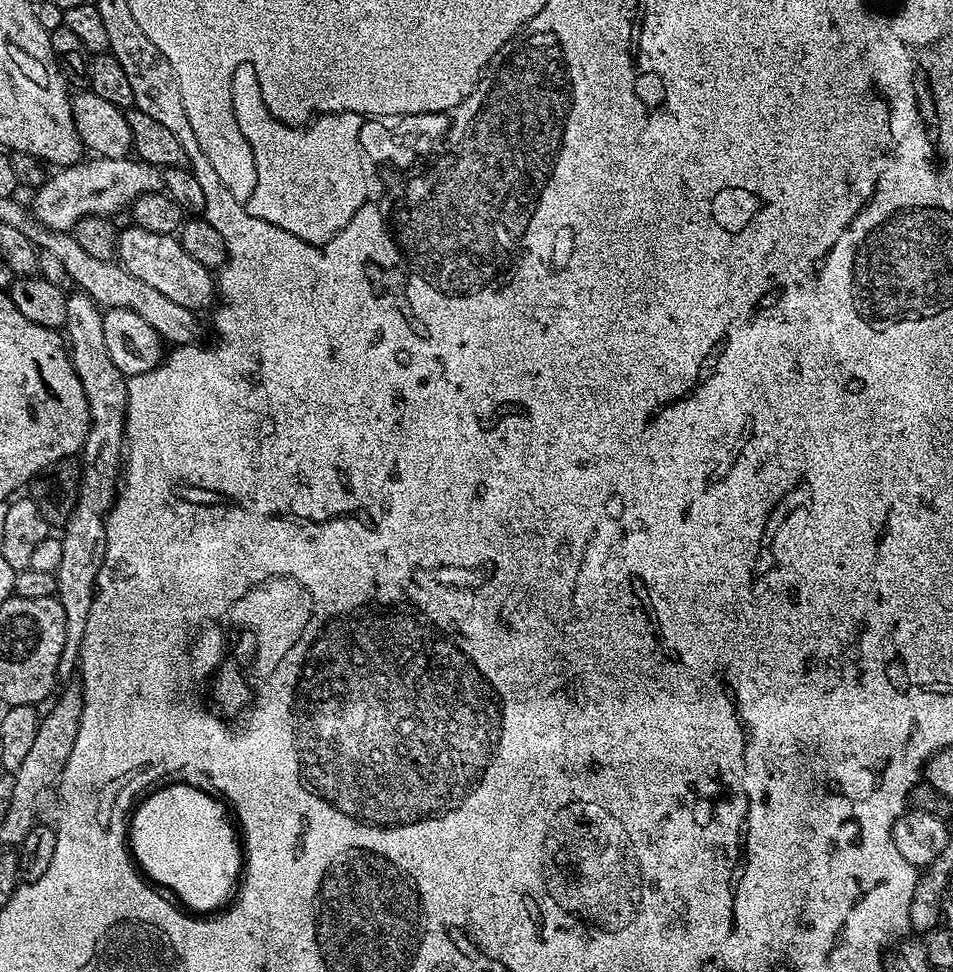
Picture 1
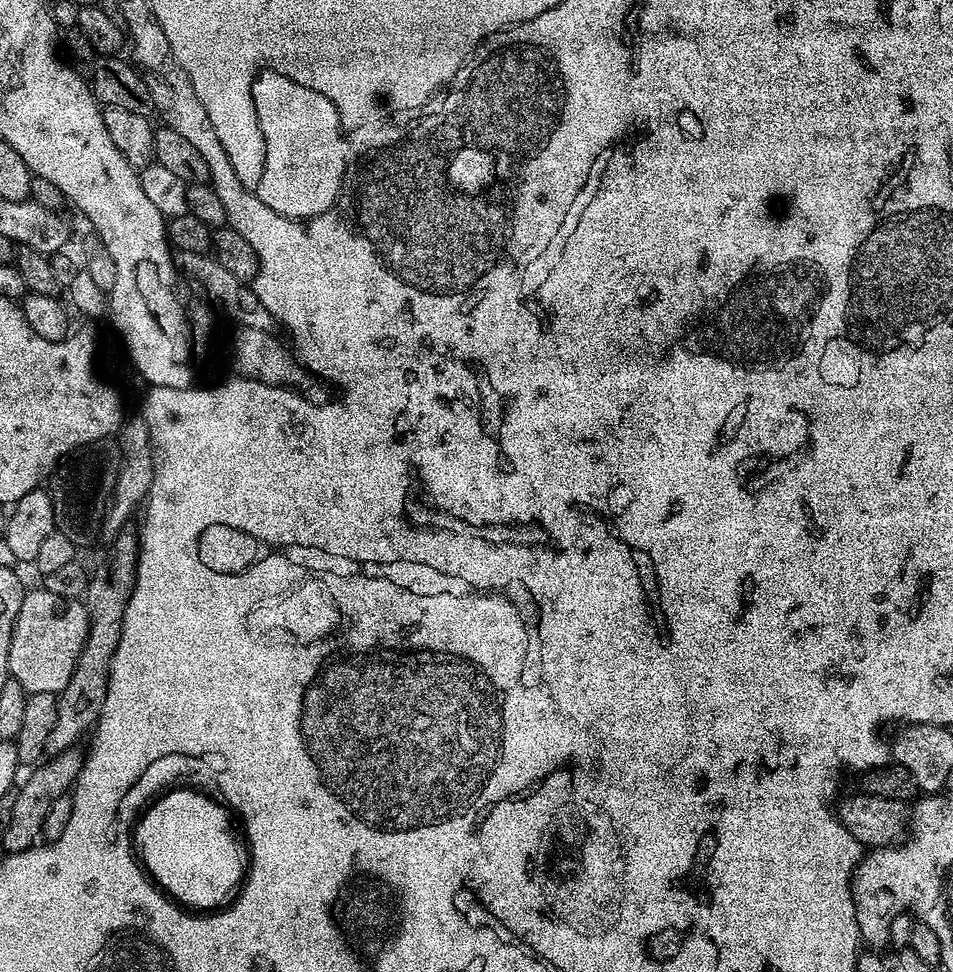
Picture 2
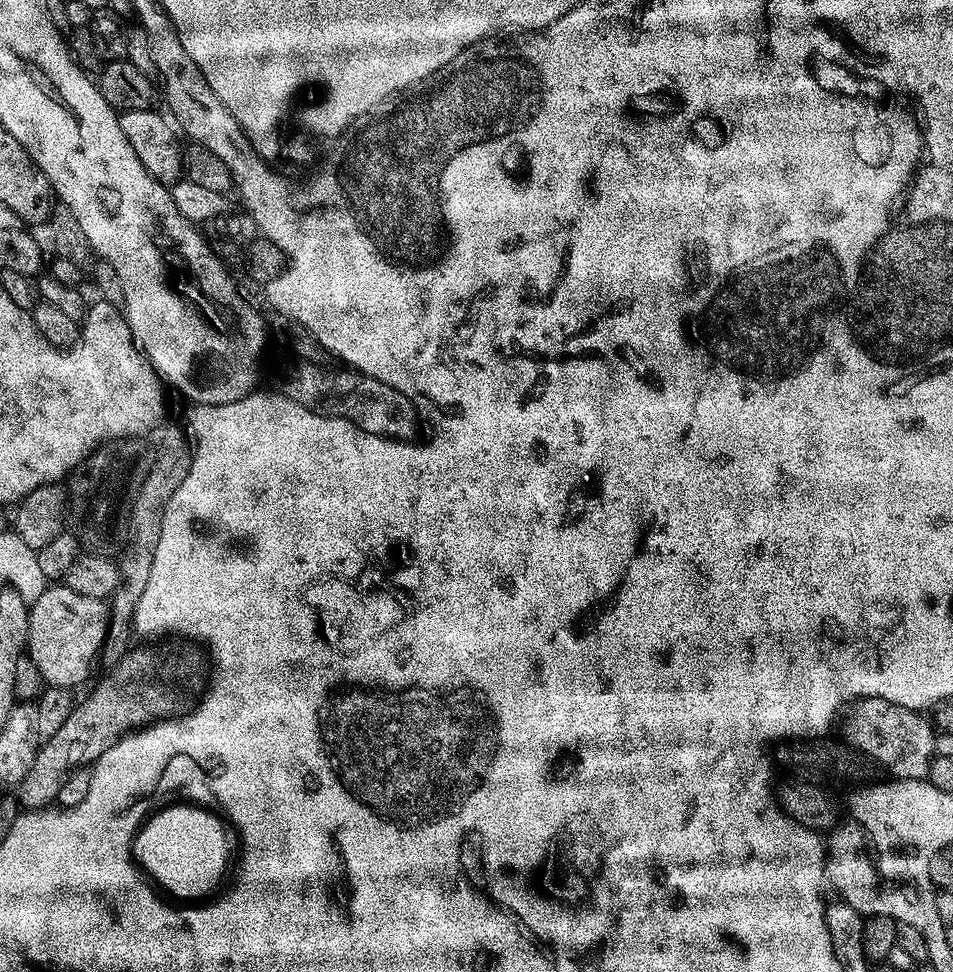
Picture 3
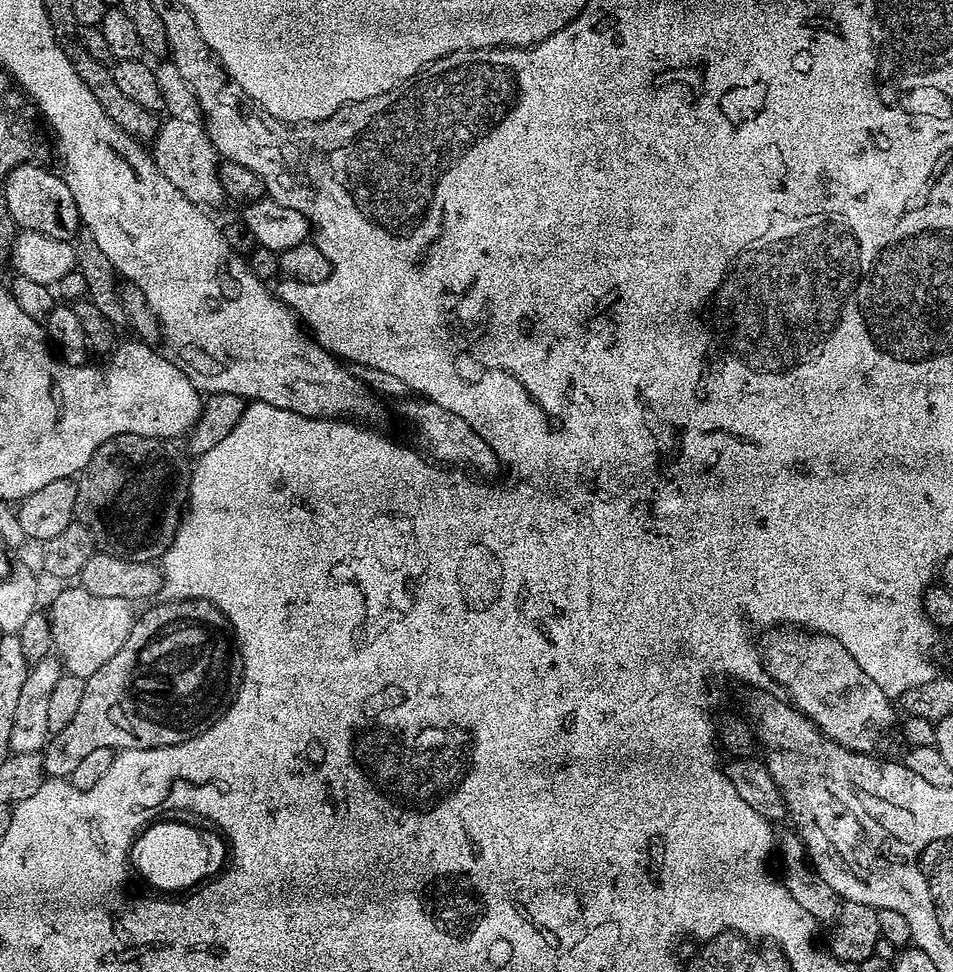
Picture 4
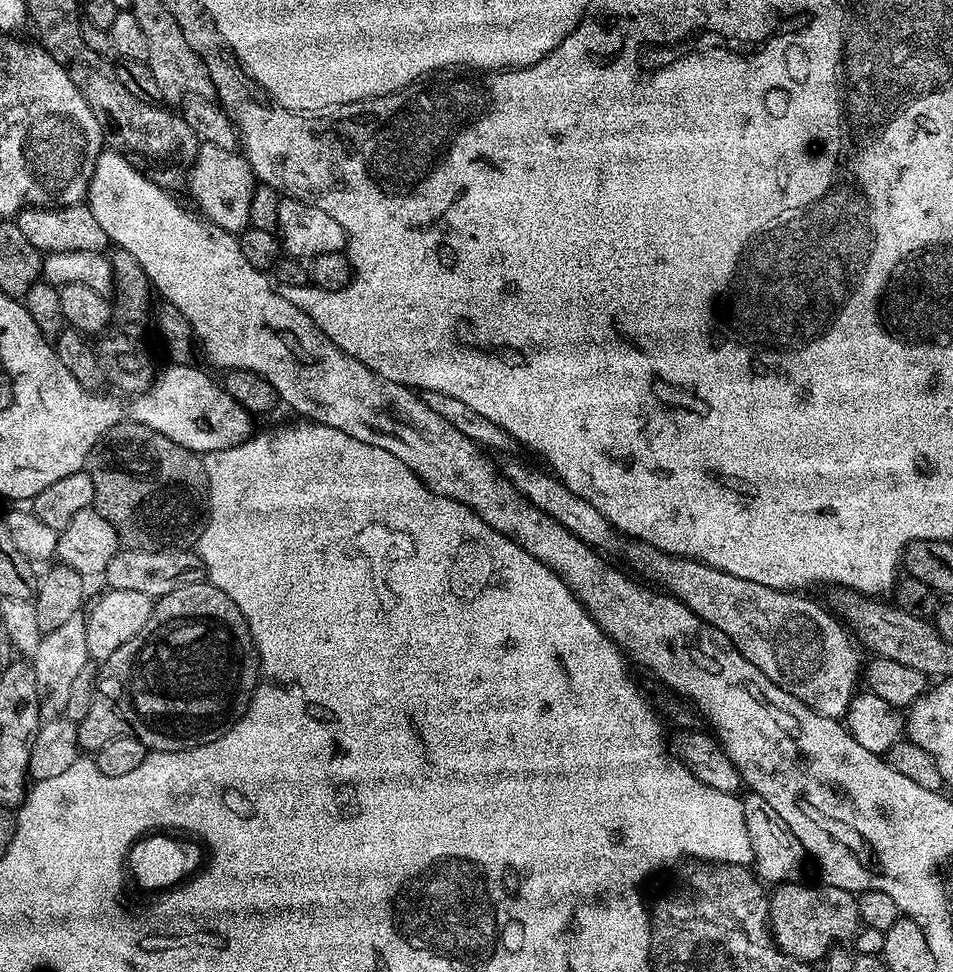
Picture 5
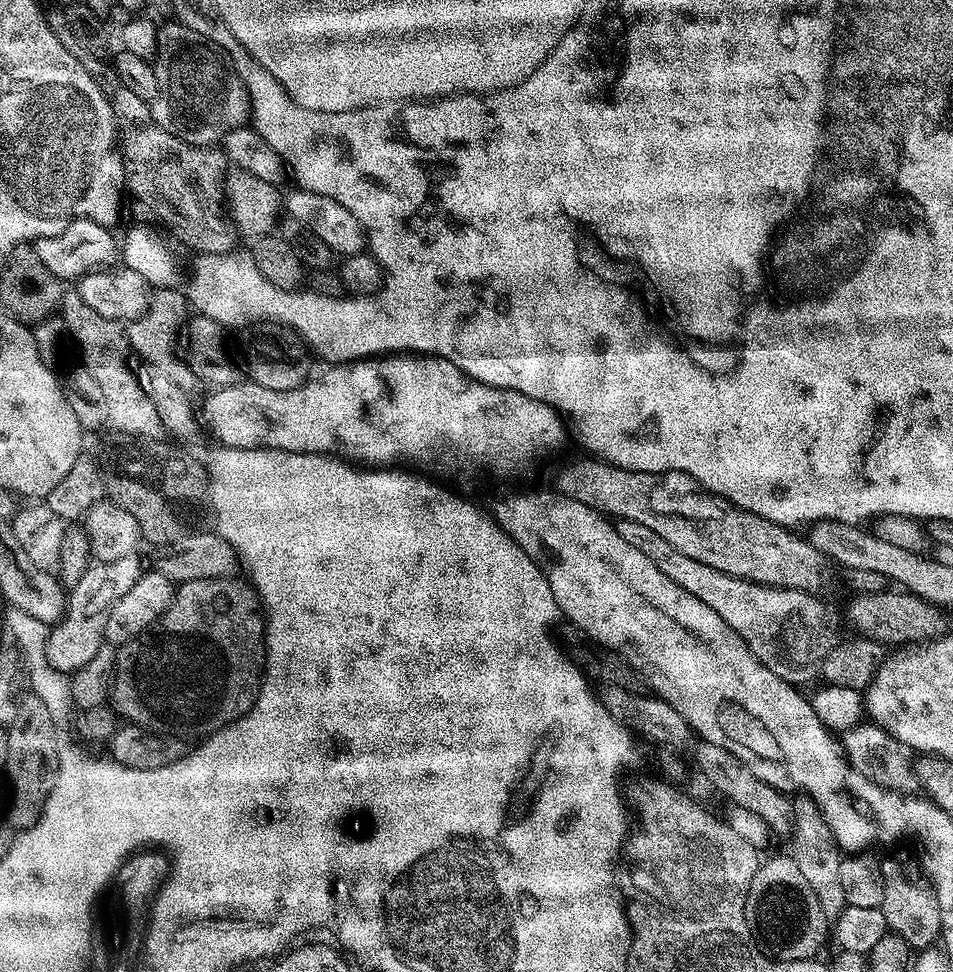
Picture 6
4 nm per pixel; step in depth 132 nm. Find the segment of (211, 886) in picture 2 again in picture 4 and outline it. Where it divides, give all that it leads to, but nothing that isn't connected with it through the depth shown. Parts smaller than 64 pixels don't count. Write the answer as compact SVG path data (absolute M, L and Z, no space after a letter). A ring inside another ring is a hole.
M176 818L165 820L165 824L149 823L132 841L131 867L135 871L137 868L146 883L161 888L164 894L180 894L211 881L226 864L226 844L221 833L203 832L192 824L179 824Z

